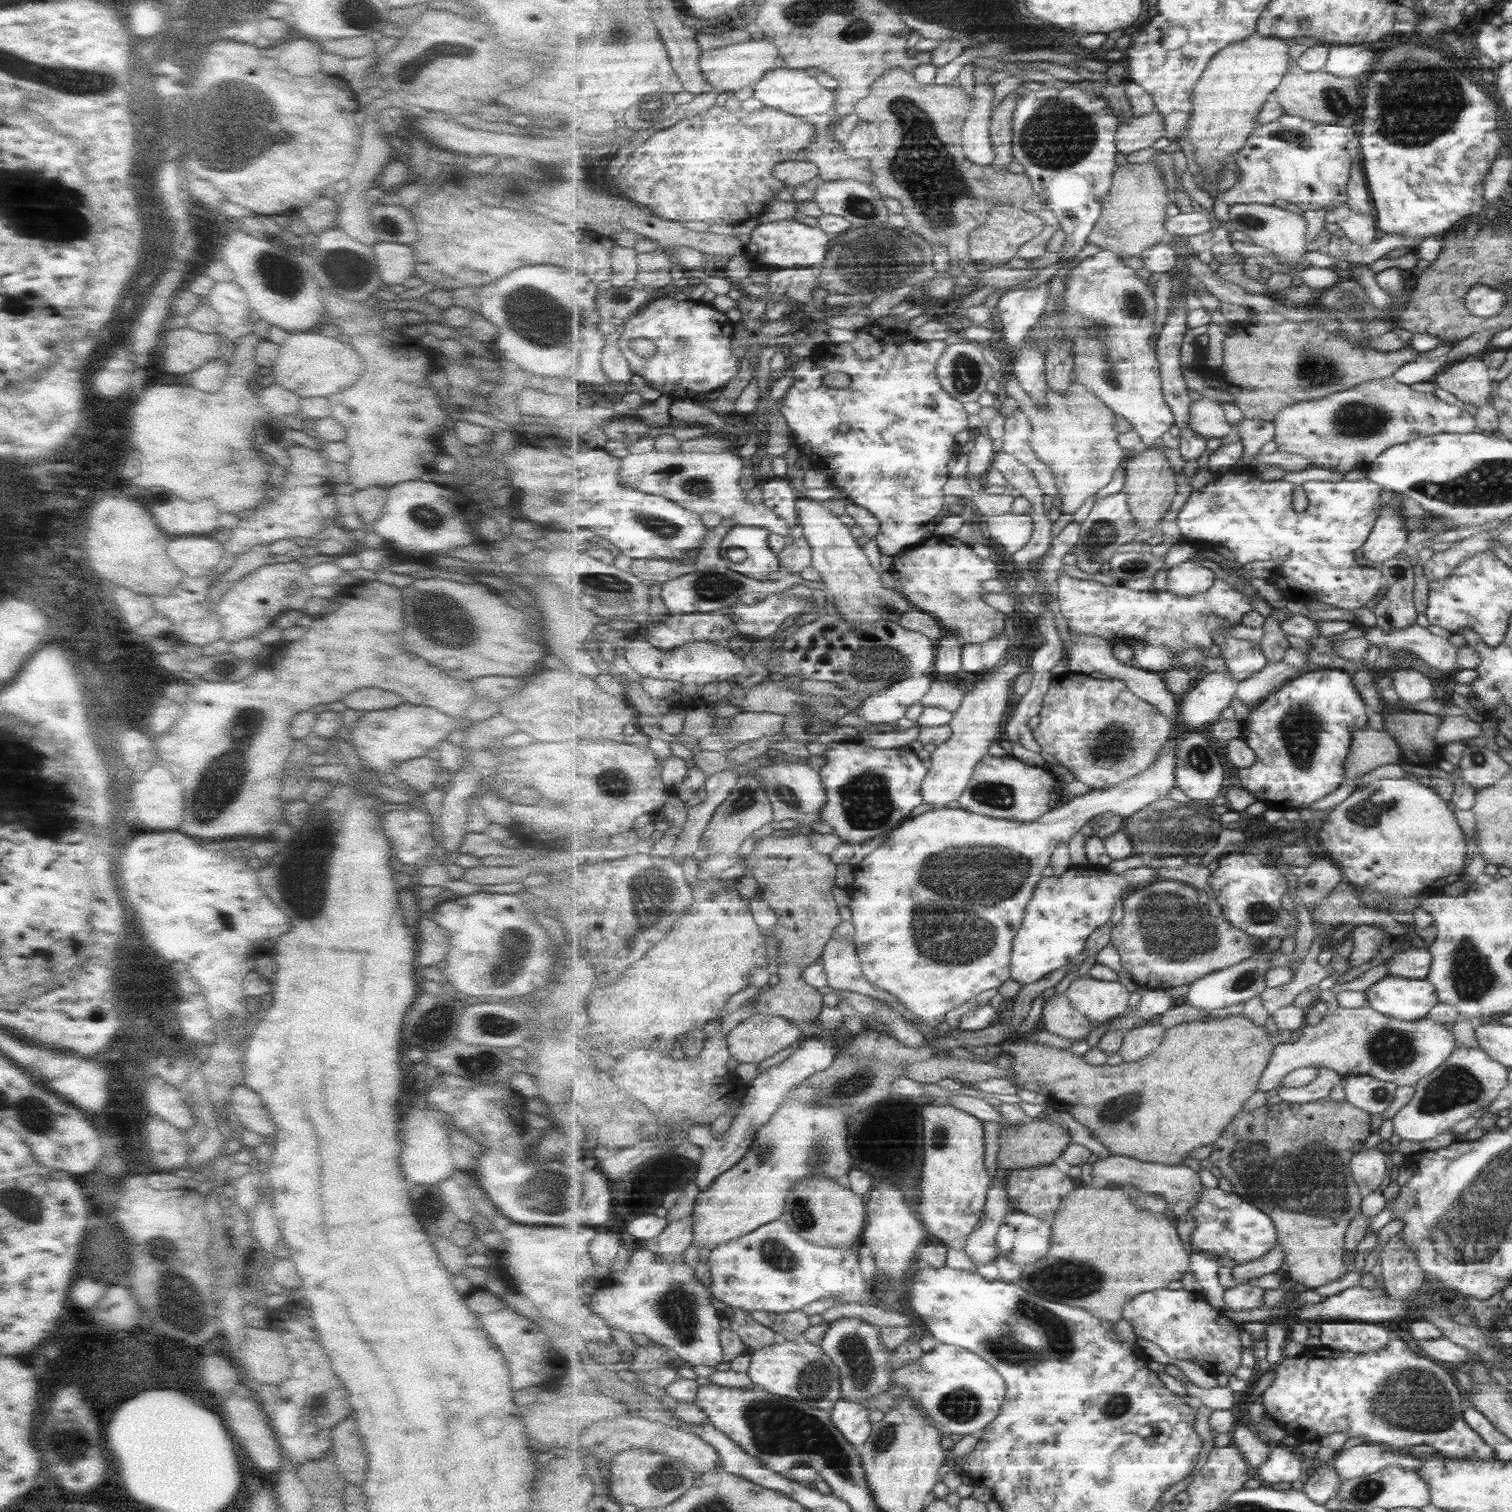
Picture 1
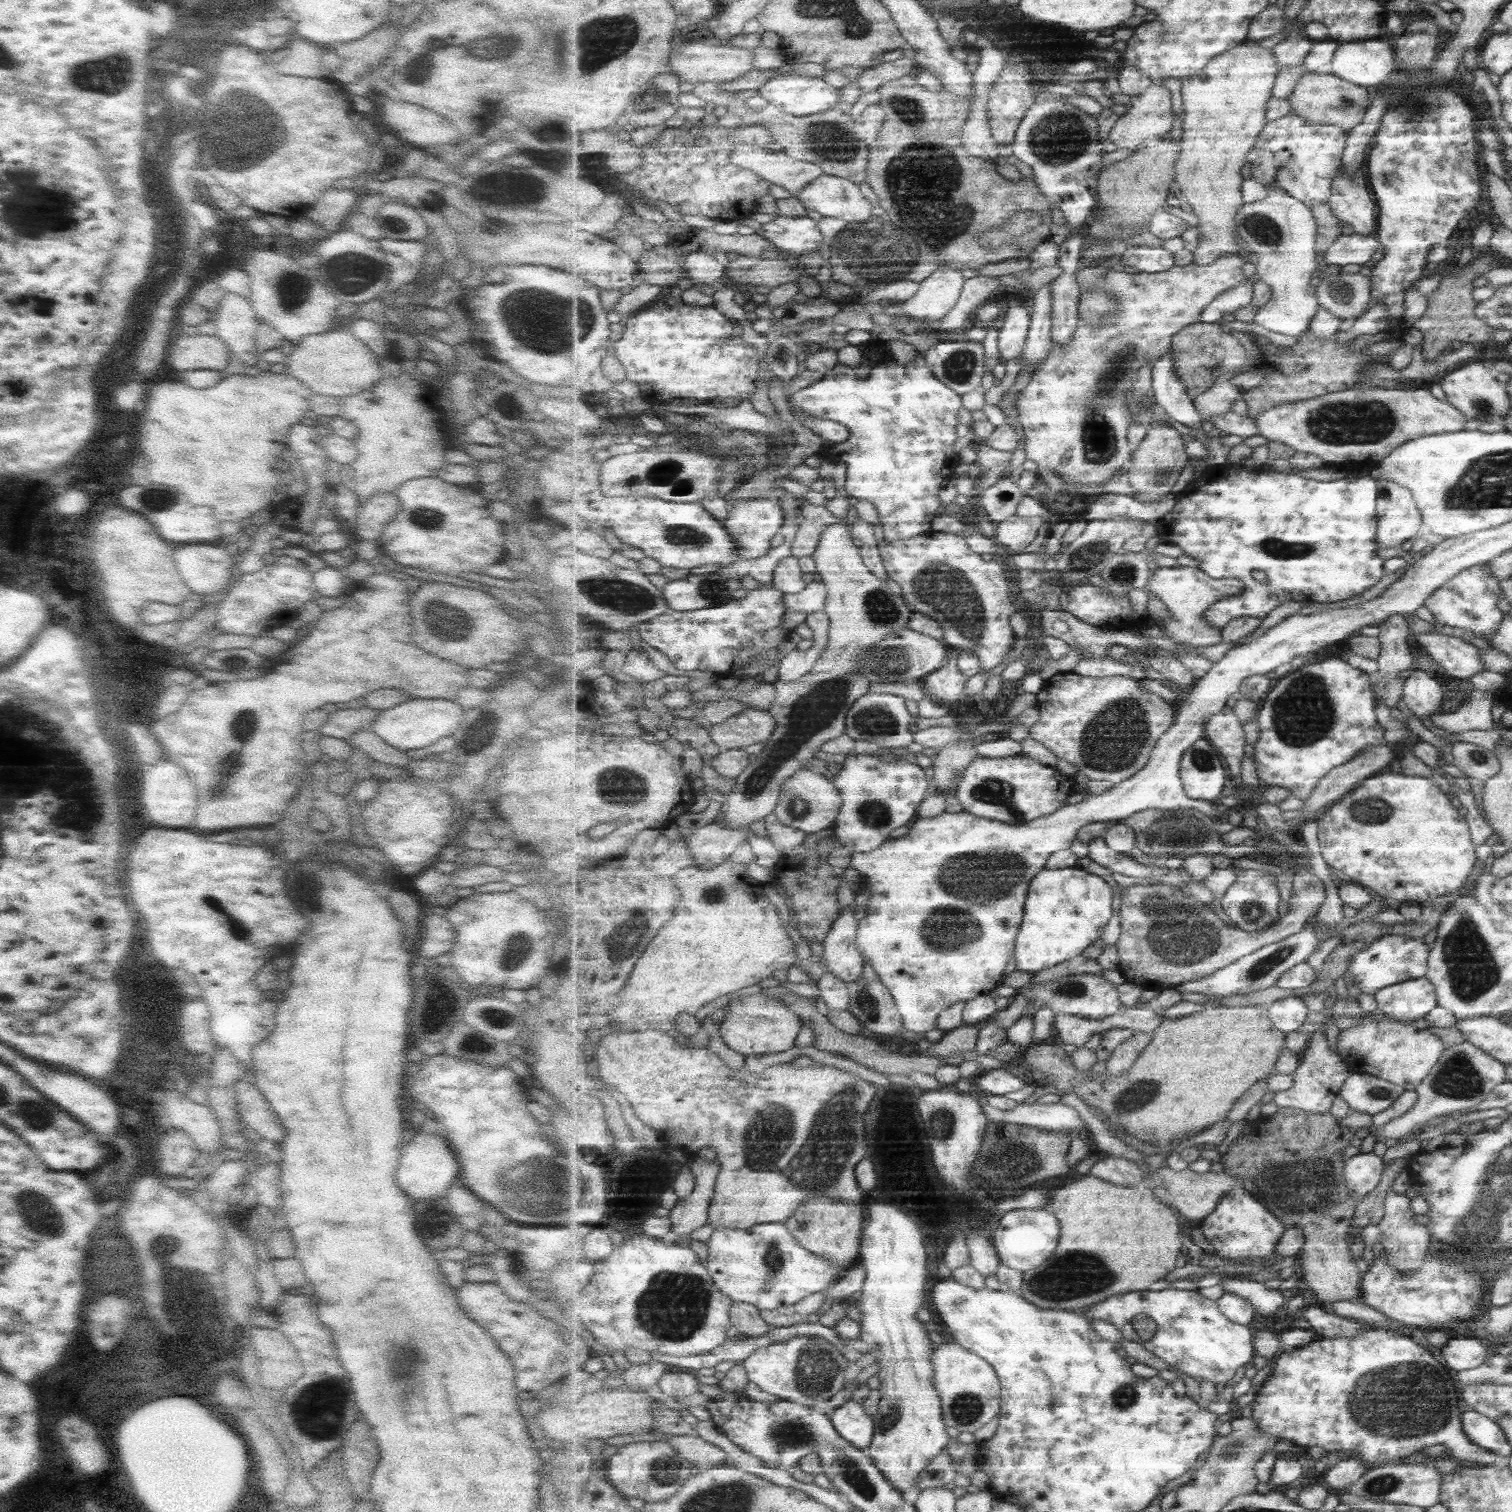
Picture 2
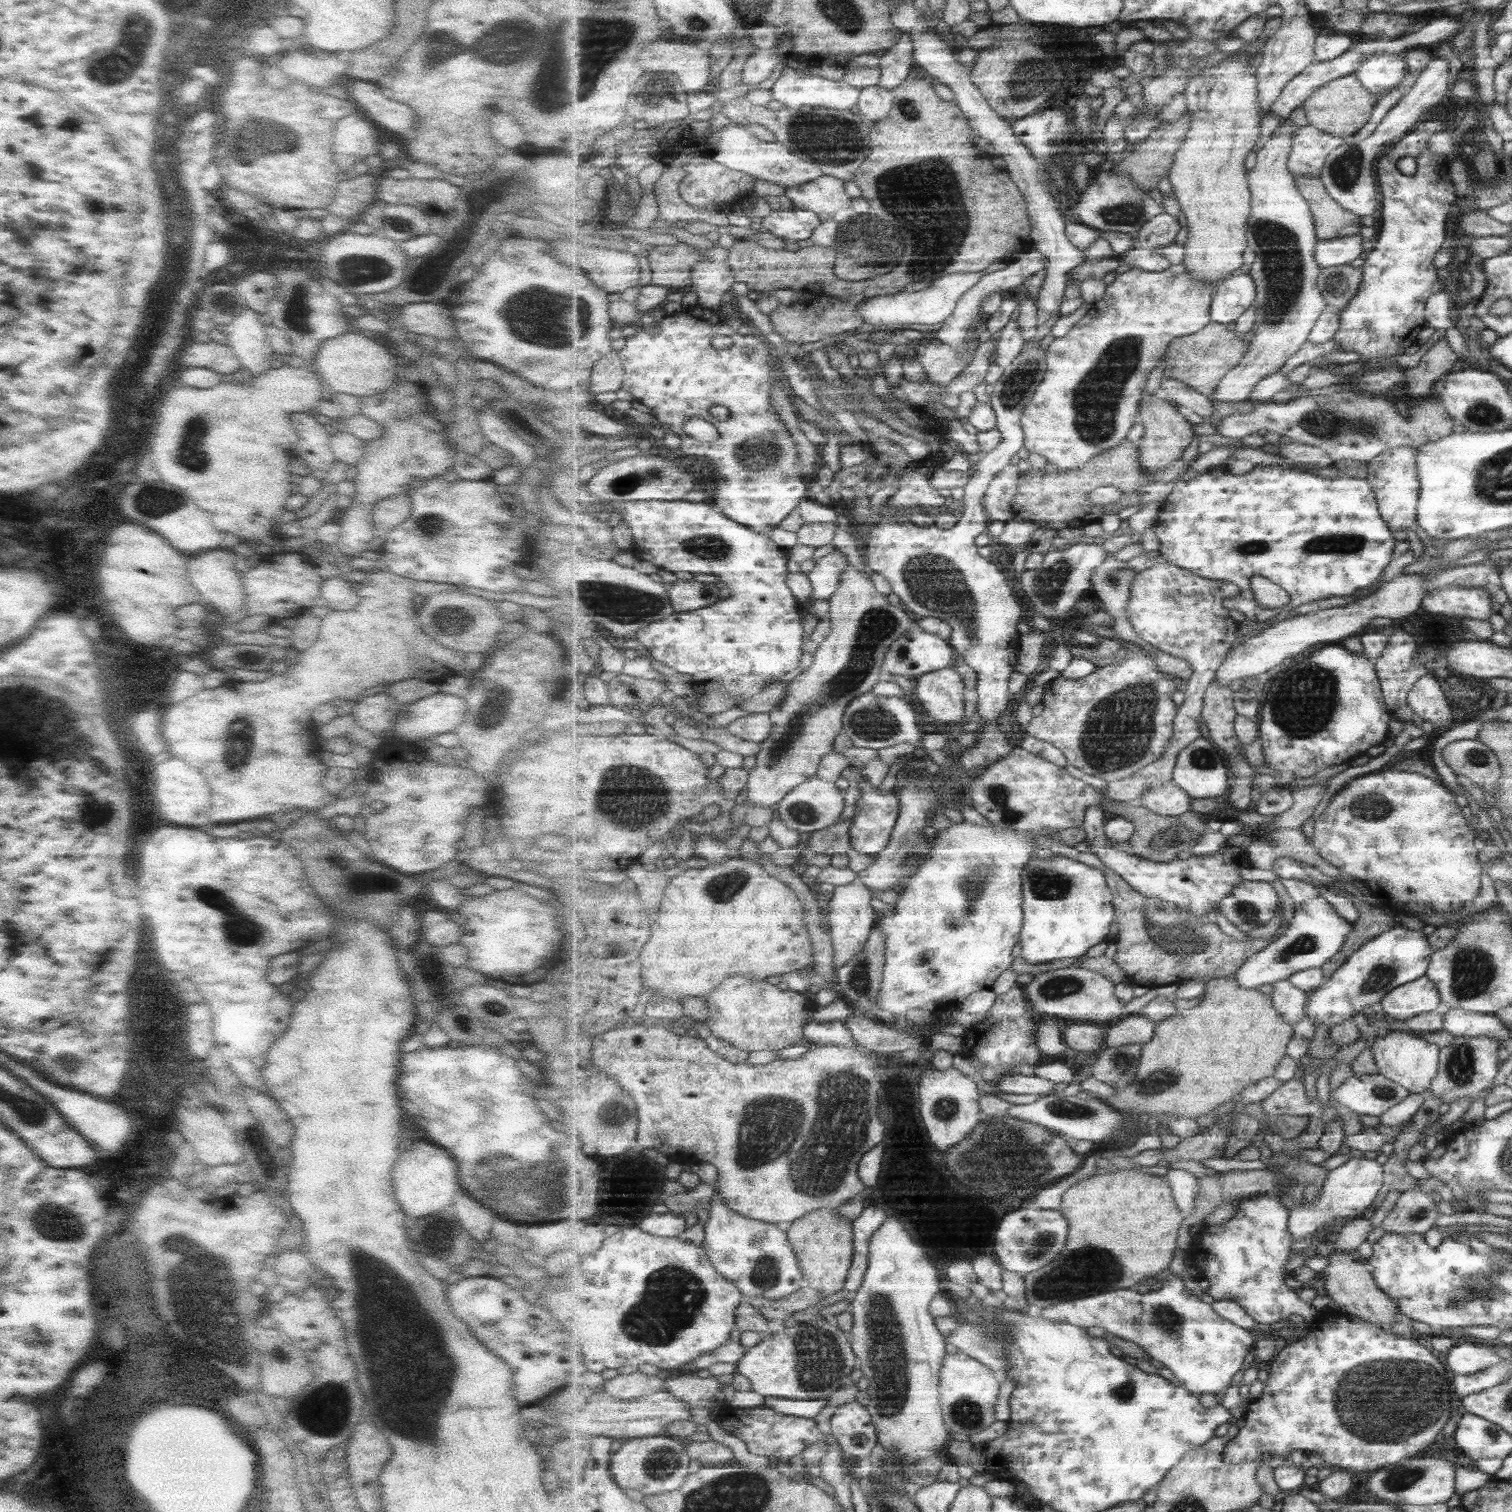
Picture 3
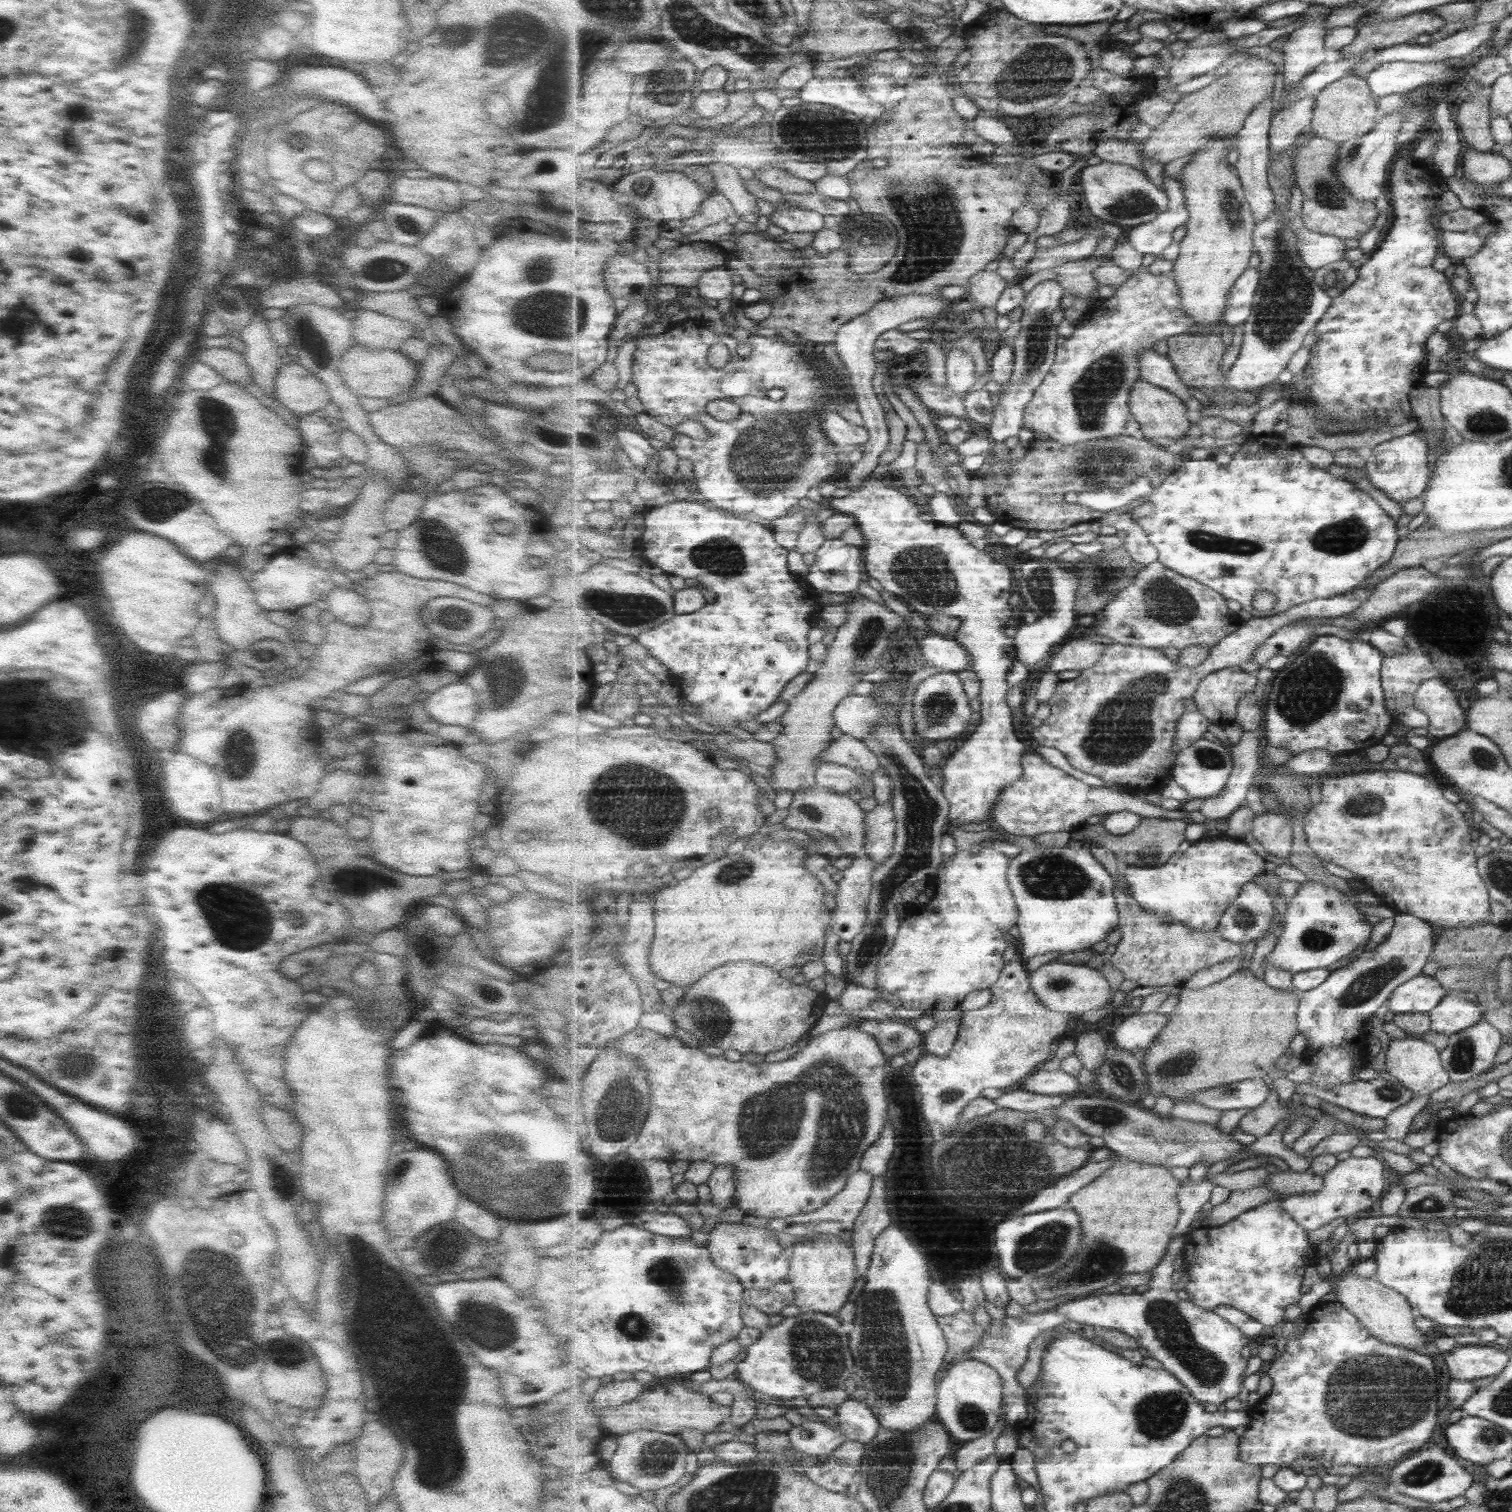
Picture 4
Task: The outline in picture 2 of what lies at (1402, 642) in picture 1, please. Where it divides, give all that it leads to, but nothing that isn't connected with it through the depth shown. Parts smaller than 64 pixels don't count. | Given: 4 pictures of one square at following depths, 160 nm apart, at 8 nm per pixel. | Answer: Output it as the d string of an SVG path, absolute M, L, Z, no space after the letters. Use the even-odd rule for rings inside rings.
M1425 633L1415 640L1449 676L1470 679L1474 674L1484 670L1479 657L1482 650L1471 646L1461 638L1439 633Z

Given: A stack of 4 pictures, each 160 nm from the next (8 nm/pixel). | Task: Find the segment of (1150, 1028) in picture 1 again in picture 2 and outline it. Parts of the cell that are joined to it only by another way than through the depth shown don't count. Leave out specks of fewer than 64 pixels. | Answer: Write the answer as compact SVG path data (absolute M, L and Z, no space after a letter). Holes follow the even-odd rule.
M1143 1032L1133 1034L1133 1037L1124 1041L1123 1044L1110 1054L1105 1071L1111 1076L1120 1078L1135 1064L1141 1053L1151 1044L1151 1040L1151 1034Z

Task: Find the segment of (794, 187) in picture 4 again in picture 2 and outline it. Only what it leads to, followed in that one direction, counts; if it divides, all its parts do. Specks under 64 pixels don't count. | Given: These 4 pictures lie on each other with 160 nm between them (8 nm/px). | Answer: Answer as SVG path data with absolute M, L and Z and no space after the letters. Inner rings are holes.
M823 173L809 186L806 186L798 194L796 200L801 202L806 210L814 210L823 217L845 219L848 223L865 222L875 218L875 215L871 214L874 205L864 195L863 186L835 175Z

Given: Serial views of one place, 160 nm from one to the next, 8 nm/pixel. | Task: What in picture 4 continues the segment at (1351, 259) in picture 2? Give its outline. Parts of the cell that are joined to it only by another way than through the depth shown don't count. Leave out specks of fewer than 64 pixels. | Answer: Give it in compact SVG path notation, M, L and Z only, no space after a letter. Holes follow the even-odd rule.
M1299 215L1294 216L1292 228L1298 236L1301 260L1311 269L1319 270L1331 262L1341 260L1345 250L1348 250L1341 238L1309 230Z

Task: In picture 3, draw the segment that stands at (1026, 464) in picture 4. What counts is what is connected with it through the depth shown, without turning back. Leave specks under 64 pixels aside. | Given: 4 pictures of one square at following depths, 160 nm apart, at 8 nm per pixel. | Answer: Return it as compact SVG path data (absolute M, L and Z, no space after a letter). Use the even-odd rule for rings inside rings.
M1125 439L1118 447L1095 455L1080 467L1059 470L1059 465L1047 462L1041 470L1039 468L1031 467L1031 470L1021 473L1018 494L1013 498L1013 513L1015 513L1013 518L1031 521L1040 528L1057 529L1057 531L1063 528L1082 529L1083 524L1098 522L1105 514L1126 514L1139 508L1141 498L1137 491L1156 481L1155 477L1144 471L1140 461L1140 450L1129 442L1129 439ZM1103 486L1119 488L1125 498L1117 504L1107 505L1107 508L1093 505L1089 494Z

